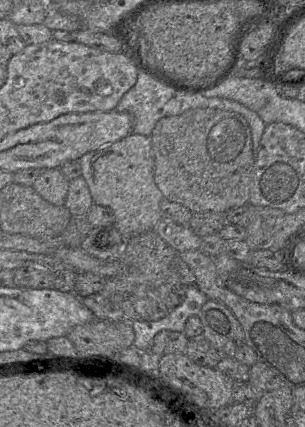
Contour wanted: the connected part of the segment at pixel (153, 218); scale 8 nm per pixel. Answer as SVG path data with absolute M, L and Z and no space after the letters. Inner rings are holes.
M129 133L120 140L84 154L79 162L81 176L88 184L93 203L112 210L114 226L126 239L154 229L161 219L160 202L164 197L154 181L154 158L150 136Z

